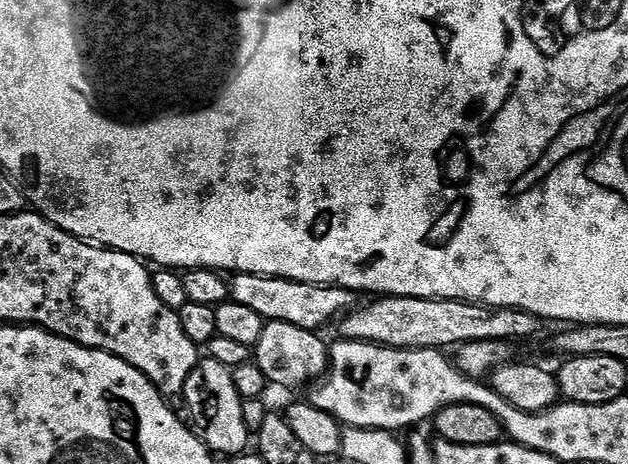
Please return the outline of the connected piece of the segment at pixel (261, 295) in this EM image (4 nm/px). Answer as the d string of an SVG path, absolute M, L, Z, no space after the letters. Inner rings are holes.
M240 272L229 280L229 296L234 303L257 310L264 321L293 322L310 332L323 330L332 320L338 321L344 312L356 307L357 296L350 288L336 288L333 284L306 284L282 280L276 276L254 276Z

